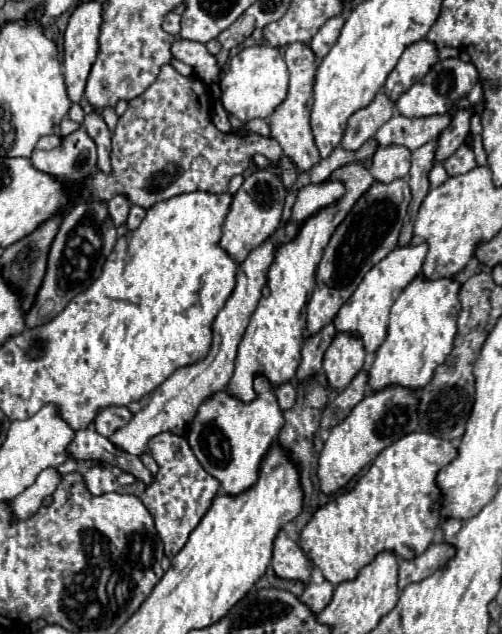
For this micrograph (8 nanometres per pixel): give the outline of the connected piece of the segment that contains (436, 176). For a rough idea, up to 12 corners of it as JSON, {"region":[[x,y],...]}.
{"region":[[436,163],[428,177],[430,187],[446,183],[448,175],[442,163]]}

